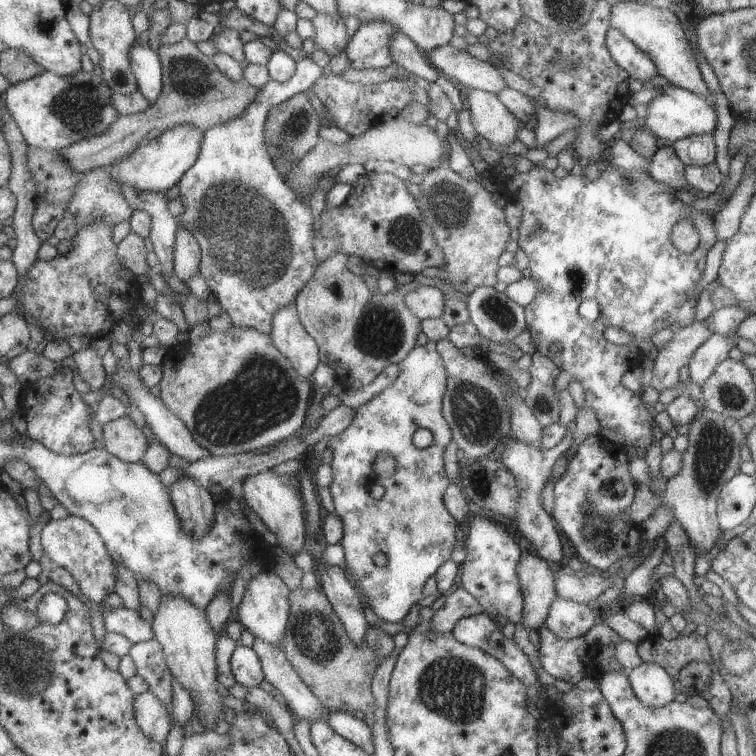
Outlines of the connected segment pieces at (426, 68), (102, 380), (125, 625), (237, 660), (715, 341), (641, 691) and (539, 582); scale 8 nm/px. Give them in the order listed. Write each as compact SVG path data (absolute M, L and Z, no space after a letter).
M399 31L391 40L391 54L395 58L395 65L404 68L414 77L434 83L441 73L426 59L418 46L406 35Z
M85 346L83 351L76 352L72 358L78 368L79 376L89 385L91 391L105 389L108 384L107 371L103 366L103 357L97 354L97 350Z
M126 606L119 610L104 608L103 618L109 632L124 634L134 644L156 638L153 625L141 617L139 610Z
M239 645L232 656L232 667L237 682L247 689L266 680L261 659L253 647Z
M733 332L729 338L723 338L721 334L712 334L703 344L700 344L690 356L688 362L688 375L690 383L703 384L707 376L713 372L716 364L727 359L730 348L737 344L737 332Z
M642 662L627 675L633 694L645 706L657 708L673 701L672 678L658 664Z
M523 552L519 556L519 562L515 566L517 578L519 578L519 586L523 595L521 626L526 630L537 630L543 625L543 620L547 616L549 606L558 594L554 589L554 572L549 570L547 562L543 558L539 558L533 552Z

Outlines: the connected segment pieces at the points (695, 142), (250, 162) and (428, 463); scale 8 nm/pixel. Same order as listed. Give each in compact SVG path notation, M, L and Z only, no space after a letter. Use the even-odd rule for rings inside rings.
M695 134L670 143L677 158L684 165L701 166L711 164L715 158L712 134Z
M311 58L297 61L297 68L289 82L280 83L271 79L242 116L209 128L199 160L178 184L179 198L184 205L184 212L178 217L180 226L194 232L201 244L199 273L204 277L209 291L216 296L221 309L229 312L234 326L255 328L265 334L272 334L275 314L287 304L296 302L299 293L315 276L320 265L315 254L313 212L307 201L301 199L281 176L267 152L265 138L265 124L271 110L292 96L311 89L323 76L323 68Z
M427 341L423 345L415 345L410 354L405 356L398 365L397 379L369 402L359 406L355 411L351 424L339 435L329 437L329 445L333 458L333 484L330 492L335 504L335 512L341 518L344 526L342 542L345 551L343 566L351 574L352 583L361 586L367 594L369 602L377 616L385 622L401 622L410 612L410 608L423 598L423 582L435 574L441 564L449 558L451 544L455 540L455 520L447 512L441 496L449 486L449 480L443 472L443 452L445 444L451 440L450 425L442 415L442 398L446 391L446 368L443 366L442 356L438 352L437 344ZM419 427L428 428L433 436L433 444L427 448L418 449L413 446L412 436ZM381 452L389 452L397 460L397 470L382 479L377 476L373 464ZM363 478L367 479L365 486L359 486ZM371 484L382 485L385 489L380 499L371 496ZM384 554L387 562L383 566L373 563L373 556Z

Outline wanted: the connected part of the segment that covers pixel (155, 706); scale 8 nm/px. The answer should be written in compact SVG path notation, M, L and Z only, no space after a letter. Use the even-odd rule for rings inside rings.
M150 690L136 695L135 710L139 726L148 737L165 745L167 736L175 724L165 704Z

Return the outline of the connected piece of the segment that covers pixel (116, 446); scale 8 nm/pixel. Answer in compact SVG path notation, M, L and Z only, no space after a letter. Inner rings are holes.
M125 415L102 426L105 448L123 462L141 463L149 448L149 440L143 430Z

